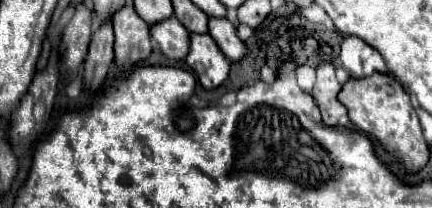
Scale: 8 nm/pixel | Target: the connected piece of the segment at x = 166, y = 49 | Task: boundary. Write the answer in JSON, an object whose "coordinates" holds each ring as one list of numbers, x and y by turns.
{"coordinates":[[175,17,151,25,151,37,161,45,163,55,169,59,183,59,187,55,189,35,191,33]]}

